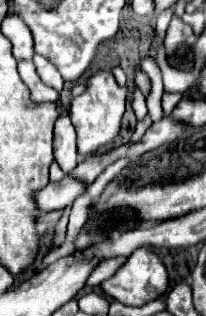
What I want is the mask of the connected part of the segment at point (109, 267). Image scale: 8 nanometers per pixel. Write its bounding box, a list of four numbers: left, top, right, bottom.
[86,256,128,288]

